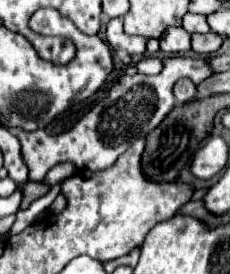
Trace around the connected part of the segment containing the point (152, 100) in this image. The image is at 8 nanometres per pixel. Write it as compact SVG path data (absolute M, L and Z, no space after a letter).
M163 57L163 69L159 75L123 75L121 79L117 79L113 83L113 87L109 89L109 95L101 101L97 101L93 105L93 109L89 109L87 115L83 115L71 129L61 131L57 135L49 135L45 129L35 129L35 131L17 131L17 139L21 143L21 155L25 165L29 167L29 175L33 181L41 181L47 171L57 165L57 163L73 163L77 169L89 169L89 171L101 171L101 169L109 169L111 165L115 165L115 161L119 159L119 155L123 155L131 143L137 137L145 137L147 131L153 131L163 117L175 107L175 97L171 93L175 81L179 77L189 77L195 85L199 85L205 77L209 77L213 71L207 65L207 57Z

